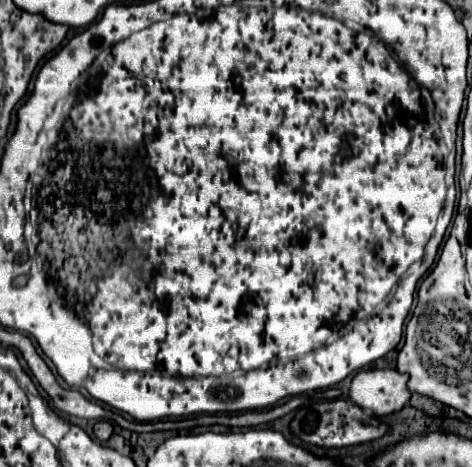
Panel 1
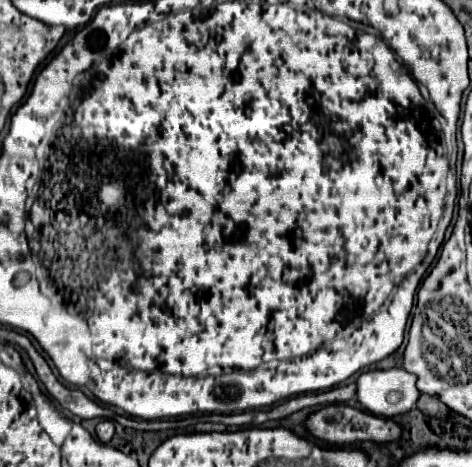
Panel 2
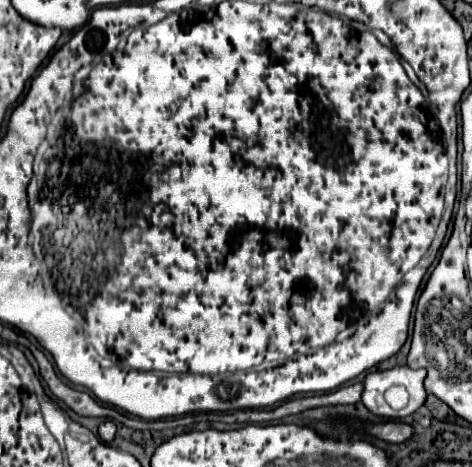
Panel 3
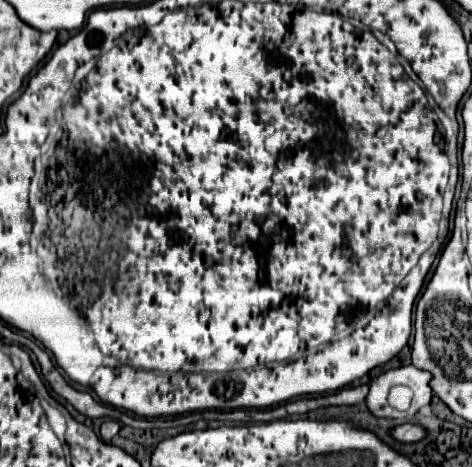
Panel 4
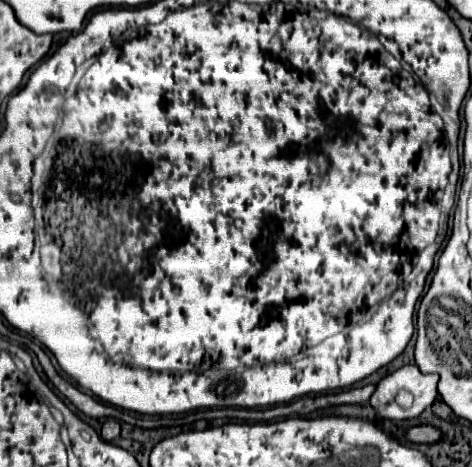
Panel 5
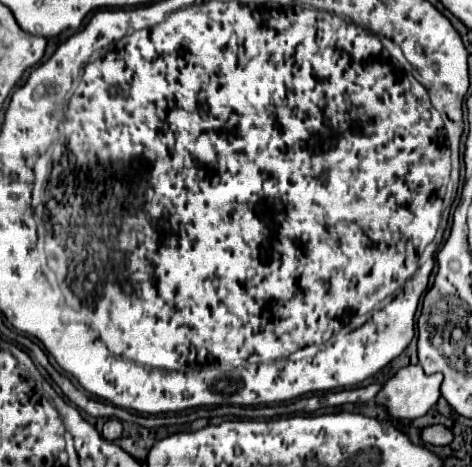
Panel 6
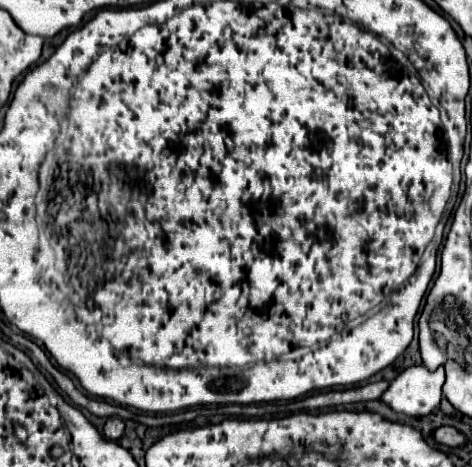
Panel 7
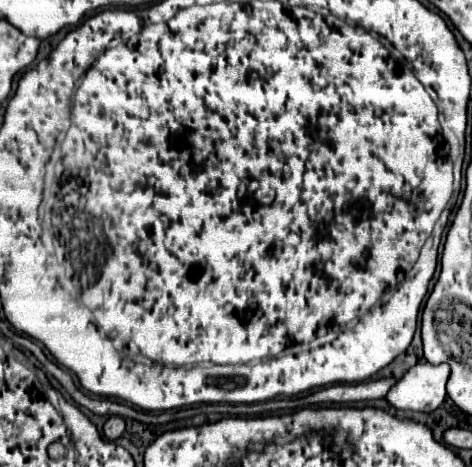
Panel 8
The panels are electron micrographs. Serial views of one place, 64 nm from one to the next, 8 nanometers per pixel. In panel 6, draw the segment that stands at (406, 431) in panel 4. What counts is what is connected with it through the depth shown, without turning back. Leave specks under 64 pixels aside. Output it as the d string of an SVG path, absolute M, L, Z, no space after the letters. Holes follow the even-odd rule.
M428 426L422 432L422 440L428 444L436 444L436 446L446 446L452 442L452 438L454 434L446 426Z

